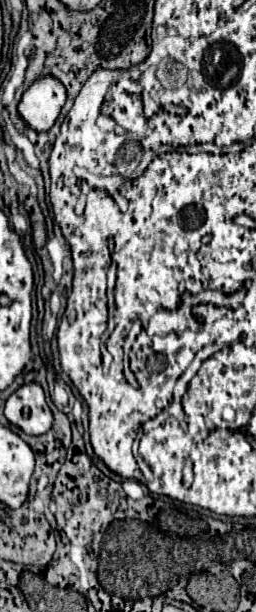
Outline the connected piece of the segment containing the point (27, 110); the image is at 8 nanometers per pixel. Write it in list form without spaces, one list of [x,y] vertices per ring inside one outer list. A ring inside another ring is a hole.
[[[47,76],[47,78],[33,82],[25,90],[25,94],[19,102],[19,114],[23,116],[25,124],[31,130],[45,132],[55,124],[63,104],[65,104],[63,84],[57,82],[55,78]]]

